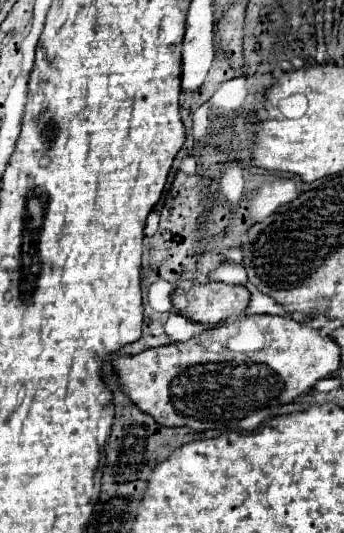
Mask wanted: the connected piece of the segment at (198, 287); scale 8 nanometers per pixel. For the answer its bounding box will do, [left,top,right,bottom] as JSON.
[173,282,249,326]

